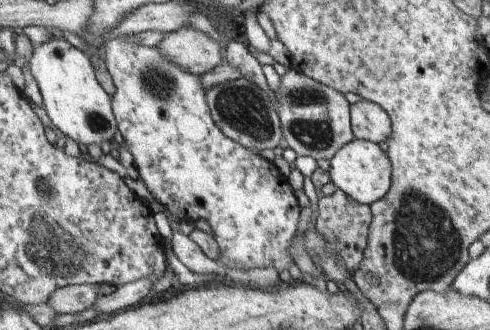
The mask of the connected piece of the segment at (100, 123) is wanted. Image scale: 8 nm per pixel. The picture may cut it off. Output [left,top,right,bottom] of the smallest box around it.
[29,40,118,145]

